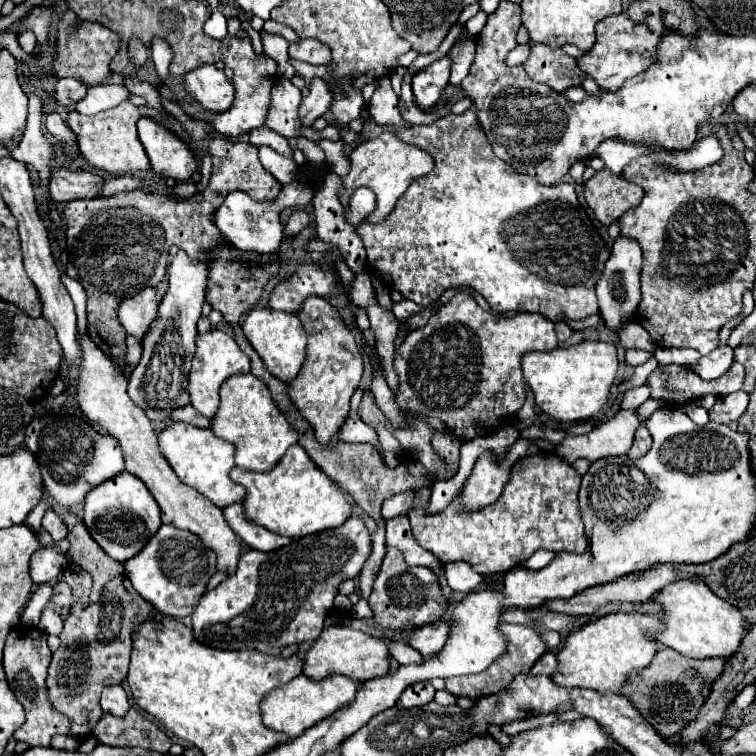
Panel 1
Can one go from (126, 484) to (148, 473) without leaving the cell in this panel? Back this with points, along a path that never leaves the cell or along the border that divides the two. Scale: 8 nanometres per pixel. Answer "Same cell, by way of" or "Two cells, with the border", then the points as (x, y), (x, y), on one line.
Two cells, with the border (125, 471), (139, 478), (145, 484), (146, 489), (149, 489), (154, 501), (157, 501), (161, 509), (162, 524)

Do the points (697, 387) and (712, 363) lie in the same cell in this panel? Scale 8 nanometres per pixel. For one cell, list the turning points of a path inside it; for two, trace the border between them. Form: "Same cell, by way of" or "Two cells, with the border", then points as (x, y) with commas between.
Two cells, with the border (689, 367), (703, 380), (712, 380), (726, 374), (734, 361)

